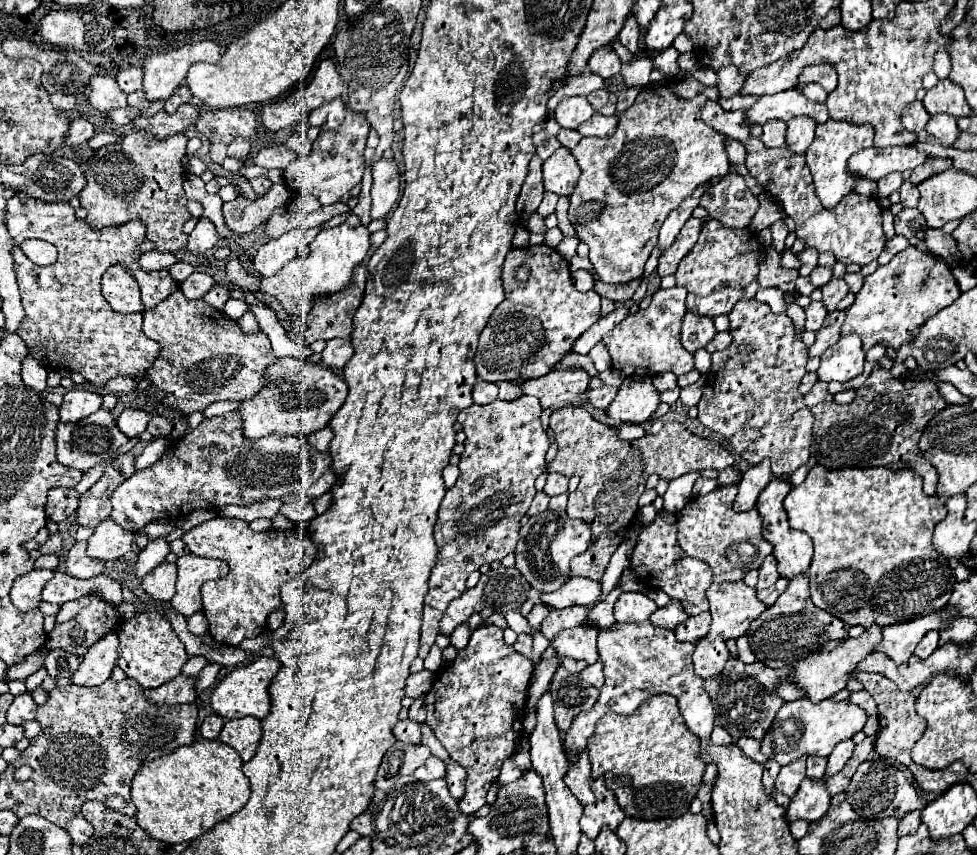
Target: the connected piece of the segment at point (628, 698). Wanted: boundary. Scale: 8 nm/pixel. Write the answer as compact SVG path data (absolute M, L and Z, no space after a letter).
M649 620L643 624L613 624L609 628L599 630L599 656L605 664L605 684L601 688L601 696L595 702L595 706L589 712L579 714L571 728L565 732L565 754L571 760L587 746L587 738L593 734L597 720L609 712L615 710L617 714L633 714L647 698L655 694L671 694L679 700L681 716L685 718L689 730L701 738L701 750L699 756L705 764L711 764L713 758L707 754L709 736L713 730L715 720L715 708L711 704L709 694L703 688L703 680L695 676L693 670L693 644L679 644L675 640L675 632L663 630L659 626L653 626Z

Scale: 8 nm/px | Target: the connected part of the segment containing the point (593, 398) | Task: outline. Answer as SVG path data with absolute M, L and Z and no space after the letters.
M601 386L597 390L589 390L589 402L595 406L595 408L607 408L611 404L611 400L615 398L617 394L617 388L615 386Z

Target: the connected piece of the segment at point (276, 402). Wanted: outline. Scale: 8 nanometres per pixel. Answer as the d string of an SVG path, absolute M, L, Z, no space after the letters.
M283 358L273 364L267 384L271 386L263 388L259 396L245 400L239 408L243 416L243 434L247 438L261 438L271 432L307 436L325 428L347 398L347 384L335 370L299 358Z

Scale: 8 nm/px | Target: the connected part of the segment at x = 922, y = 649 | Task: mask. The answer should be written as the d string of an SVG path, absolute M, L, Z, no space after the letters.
M931 630L923 636L923 640L917 644L915 648L915 656L919 658L927 658L929 654L933 654L933 650L937 648L937 640L939 640L939 632L937 630Z

